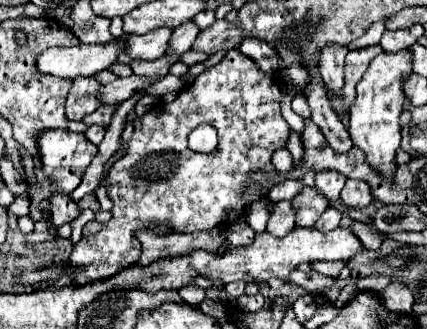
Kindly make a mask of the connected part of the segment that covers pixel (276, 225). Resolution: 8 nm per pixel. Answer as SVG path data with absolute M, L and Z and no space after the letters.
M289 201L275 203L271 217L267 221L267 233L271 233L273 237L285 237L293 227L295 227L295 215L291 211L291 203Z

